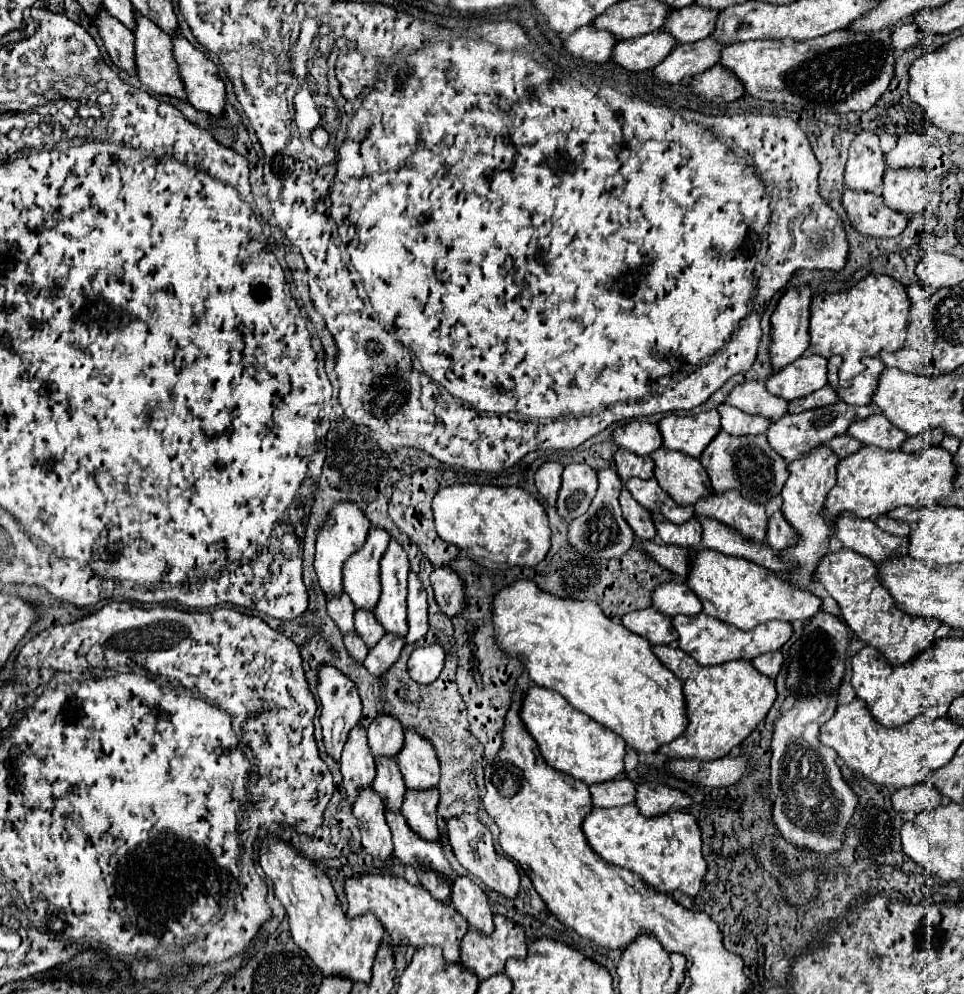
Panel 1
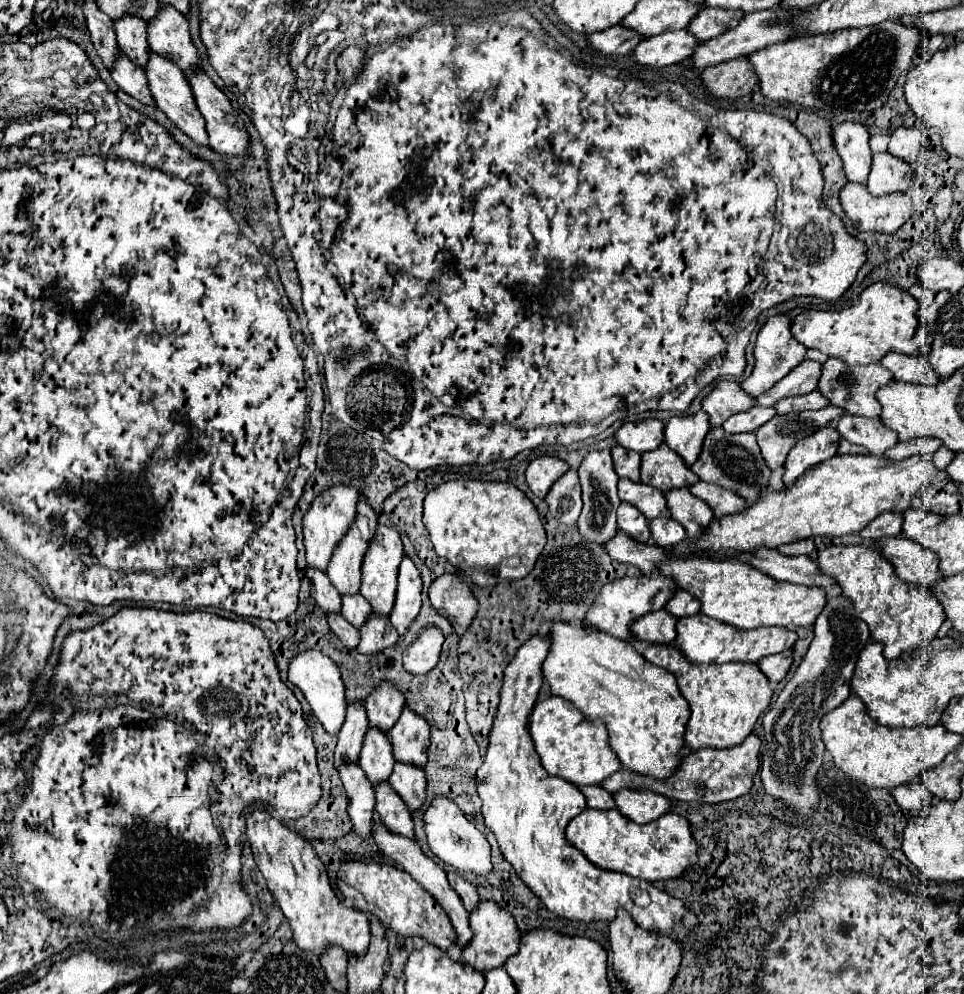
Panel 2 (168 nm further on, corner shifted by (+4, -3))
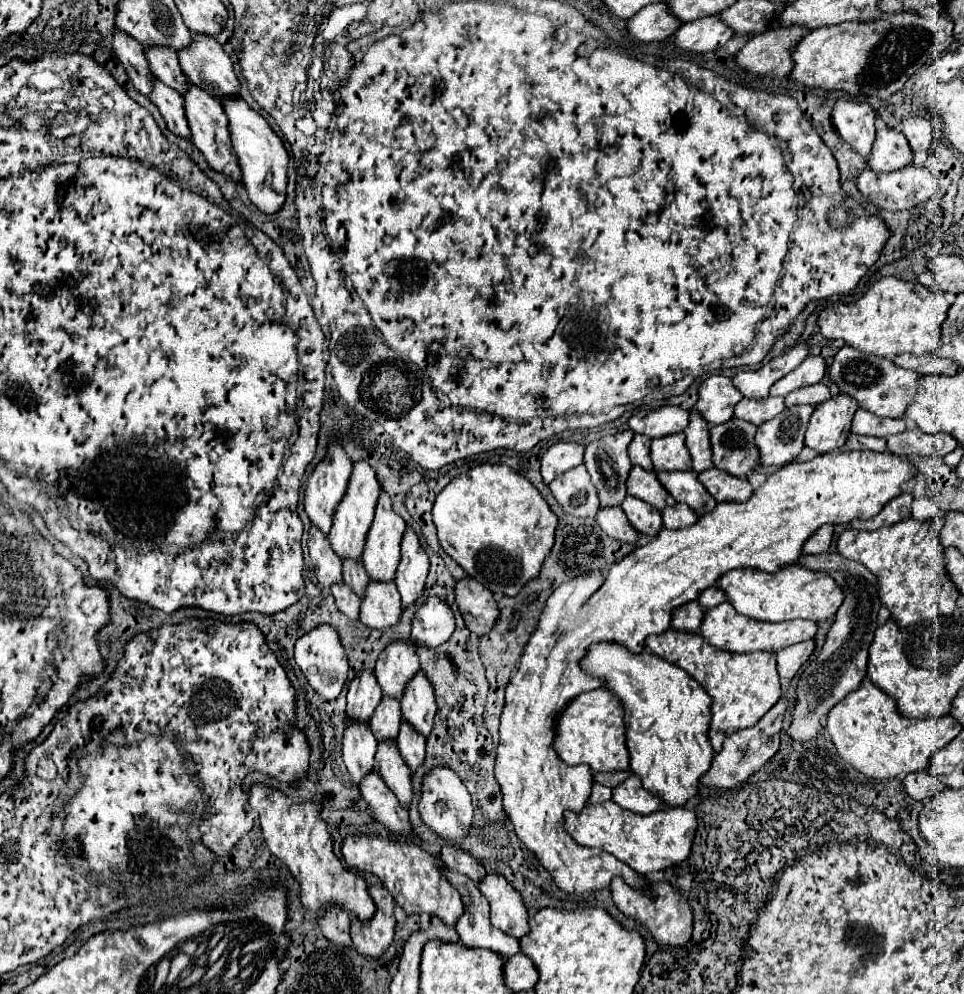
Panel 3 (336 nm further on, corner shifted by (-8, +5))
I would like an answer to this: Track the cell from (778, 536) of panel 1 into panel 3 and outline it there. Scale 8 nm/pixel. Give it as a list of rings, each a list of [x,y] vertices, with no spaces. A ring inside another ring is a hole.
[[[822,526],[814,536],[808,538],[808,542],[804,544],[804,554],[822,554],[830,548],[834,536],[834,526]]]

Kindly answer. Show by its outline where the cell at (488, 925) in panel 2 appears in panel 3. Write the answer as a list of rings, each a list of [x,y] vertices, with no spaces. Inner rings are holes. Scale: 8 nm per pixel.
[[[496,872],[482,878],[482,884],[478,886],[490,904],[492,926],[514,938],[522,938],[528,932],[528,912],[520,892]]]

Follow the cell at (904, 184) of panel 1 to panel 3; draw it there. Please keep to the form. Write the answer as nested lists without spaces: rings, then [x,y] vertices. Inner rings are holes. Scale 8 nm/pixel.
[[[884,128],[876,132],[868,166],[874,172],[894,172],[912,164],[912,150],[906,136],[896,128]]]

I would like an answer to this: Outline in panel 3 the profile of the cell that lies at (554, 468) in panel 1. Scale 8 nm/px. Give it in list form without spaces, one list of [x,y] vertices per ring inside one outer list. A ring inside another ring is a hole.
[[[558,442],[546,450],[542,456],[542,478],[546,484],[550,484],[558,474],[564,474],[570,468],[576,468],[582,464],[584,446],[578,442]]]

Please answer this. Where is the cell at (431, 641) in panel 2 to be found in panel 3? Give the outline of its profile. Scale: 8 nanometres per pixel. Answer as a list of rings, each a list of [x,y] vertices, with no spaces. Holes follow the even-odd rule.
[[[430,596],[412,618],[412,640],[426,646],[438,646],[452,636],[454,628],[454,612],[450,606],[444,600]]]

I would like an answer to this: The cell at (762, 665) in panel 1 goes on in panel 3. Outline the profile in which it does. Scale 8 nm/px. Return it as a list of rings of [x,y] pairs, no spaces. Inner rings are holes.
[[[806,640],[802,644],[794,644],[794,646],[788,646],[788,648],[782,648],[780,652],[776,652],[780,678],[790,680],[800,670],[800,666],[812,656],[814,648],[816,648],[814,640]]]

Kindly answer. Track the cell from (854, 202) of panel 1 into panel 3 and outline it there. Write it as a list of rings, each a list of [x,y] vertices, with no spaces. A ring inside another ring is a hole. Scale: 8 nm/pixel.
[[[906,166],[906,168],[900,168],[898,172],[888,172],[888,174],[878,174],[878,172],[866,168],[858,176],[858,190],[876,208],[882,208],[882,210],[910,210],[910,208],[922,204],[924,200],[928,200],[936,192],[936,180],[924,166],[922,168]]]

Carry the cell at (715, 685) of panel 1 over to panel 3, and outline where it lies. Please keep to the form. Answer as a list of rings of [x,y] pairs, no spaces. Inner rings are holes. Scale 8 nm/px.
[[[674,628],[658,636],[648,636],[646,646],[656,656],[686,670],[698,684],[706,688],[706,692],[712,698],[712,720],[710,720],[712,730],[732,732],[750,728],[780,700],[782,692],[776,672],[776,656],[772,652],[734,654],[710,646],[708,640],[702,638],[700,634],[678,632]]]

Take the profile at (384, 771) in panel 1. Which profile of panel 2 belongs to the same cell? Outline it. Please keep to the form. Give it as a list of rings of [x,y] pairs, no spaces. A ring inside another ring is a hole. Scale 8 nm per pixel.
[[[370,728],[364,736],[364,746],[362,746],[358,764],[374,786],[380,782],[386,782],[390,778],[390,772],[394,770],[392,744],[390,744],[388,736]]]

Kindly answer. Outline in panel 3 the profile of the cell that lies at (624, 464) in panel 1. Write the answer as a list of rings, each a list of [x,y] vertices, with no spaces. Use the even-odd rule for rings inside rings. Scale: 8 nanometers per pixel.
[[[636,434],[634,440],[630,442],[628,448],[630,460],[636,466],[642,466],[644,470],[652,470],[652,460],[650,460],[650,438],[644,434]]]

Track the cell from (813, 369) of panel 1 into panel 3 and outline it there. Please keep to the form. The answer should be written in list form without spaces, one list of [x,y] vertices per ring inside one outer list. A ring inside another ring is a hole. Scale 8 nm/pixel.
[[[808,356],[798,368],[794,368],[790,374],[786,374],[782,380],[778,380],[770,388],[770,394],[772,396],[786,396],[792,390],[822,382],[824,374],[826,374],[824,358],[822,356]]]

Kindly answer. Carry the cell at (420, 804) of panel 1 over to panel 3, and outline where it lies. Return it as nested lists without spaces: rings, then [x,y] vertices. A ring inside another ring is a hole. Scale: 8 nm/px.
[[[402,720],[402,728],[398,732],[398,740],[396,740],[402,758],[406,760],[406,764],[416,770],[422,762],[424,762],[424,746],[426,746],[426,738],[418,736],[418,732],[414,732],[414,728],[410,728],[404,720]]]

